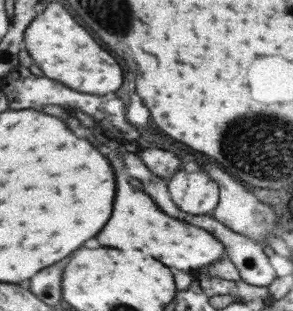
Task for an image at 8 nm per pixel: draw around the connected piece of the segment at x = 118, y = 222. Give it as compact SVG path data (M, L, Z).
M120 150L109 152L109 160L113 162L113 168L117 170L117 186L121 186L121 194L117 194L117 210L113 210L113 218L109 226L97 236L103 246L121 248L121 250L133 246L133 248L145 250L149 254L155 254L155 258L165 262L167 266L179 268L189 275L205 269L225 255L228 257L225 244L221 243L217 236L202 227L172 218L172 215L165 214L161 210L149 193L143 189L135 190L131 182L127 180L127 176L123 174L127 168L122 154L124 152Z

